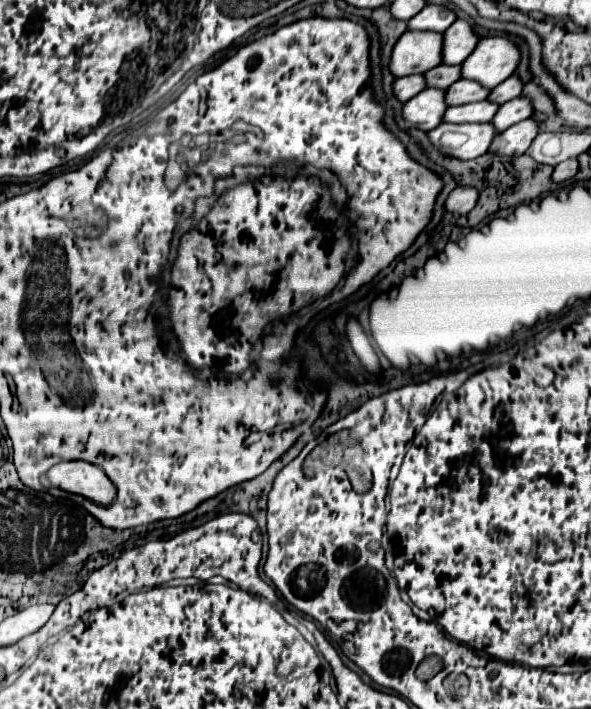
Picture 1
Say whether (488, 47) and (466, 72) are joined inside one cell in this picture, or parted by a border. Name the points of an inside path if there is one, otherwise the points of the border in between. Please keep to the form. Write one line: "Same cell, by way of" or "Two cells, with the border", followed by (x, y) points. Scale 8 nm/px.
Same cell, by way of (477, 58)

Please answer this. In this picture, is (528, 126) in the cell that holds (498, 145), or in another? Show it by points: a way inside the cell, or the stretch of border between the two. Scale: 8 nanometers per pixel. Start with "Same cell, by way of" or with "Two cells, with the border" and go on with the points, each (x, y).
Same cell, by way of (505, 149)

